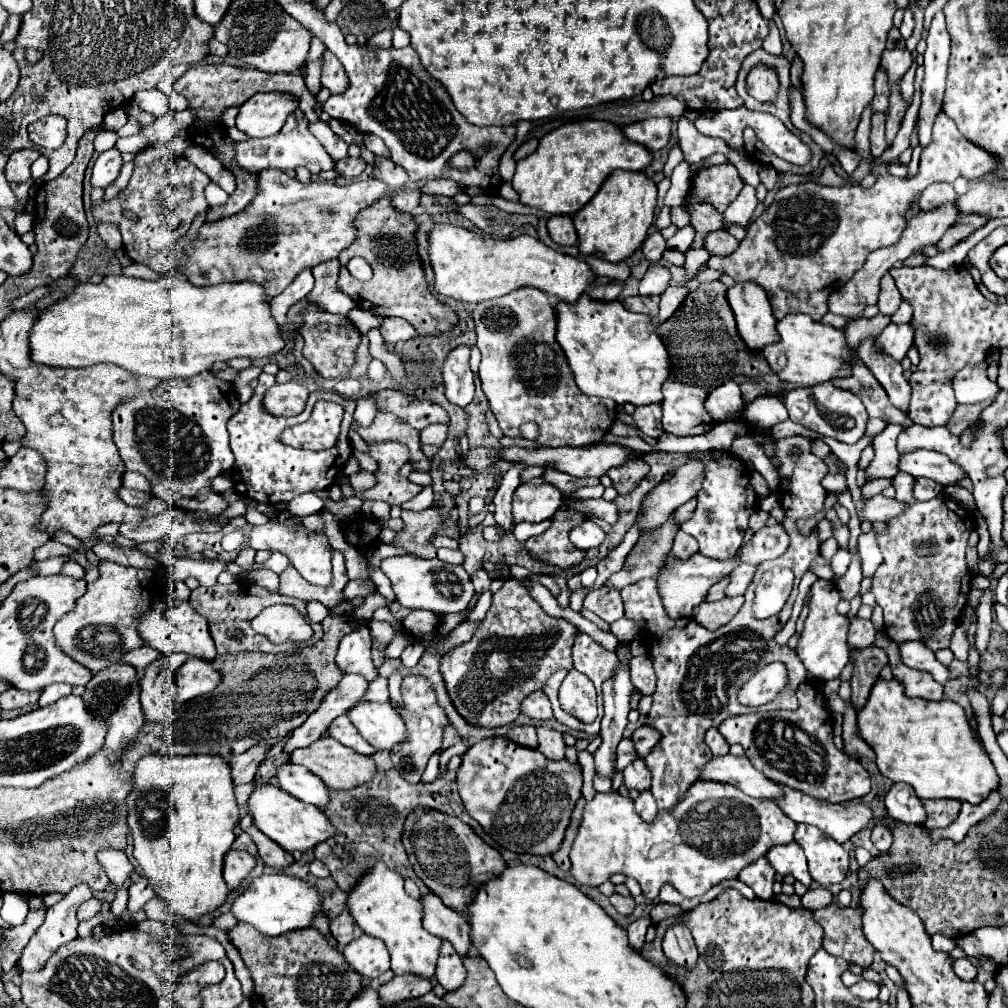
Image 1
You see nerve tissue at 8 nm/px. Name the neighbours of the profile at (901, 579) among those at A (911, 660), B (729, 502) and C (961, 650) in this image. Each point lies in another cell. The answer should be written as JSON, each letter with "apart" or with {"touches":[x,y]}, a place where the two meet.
{"A":{"touches":[919,642]},"B":"apart","C":{"touches":[952,634]}}

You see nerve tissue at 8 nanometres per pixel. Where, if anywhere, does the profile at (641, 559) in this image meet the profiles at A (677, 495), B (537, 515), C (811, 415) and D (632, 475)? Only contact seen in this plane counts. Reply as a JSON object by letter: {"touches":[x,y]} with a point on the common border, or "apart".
{"A":{"touches":[658,525]},"B":"apart","C":"apart","D":"apart"}

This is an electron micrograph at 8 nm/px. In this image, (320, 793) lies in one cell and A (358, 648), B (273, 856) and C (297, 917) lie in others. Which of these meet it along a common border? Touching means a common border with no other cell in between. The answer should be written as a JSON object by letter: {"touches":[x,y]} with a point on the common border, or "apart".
{"A":"apart","B":"apart","C":"apart"}

